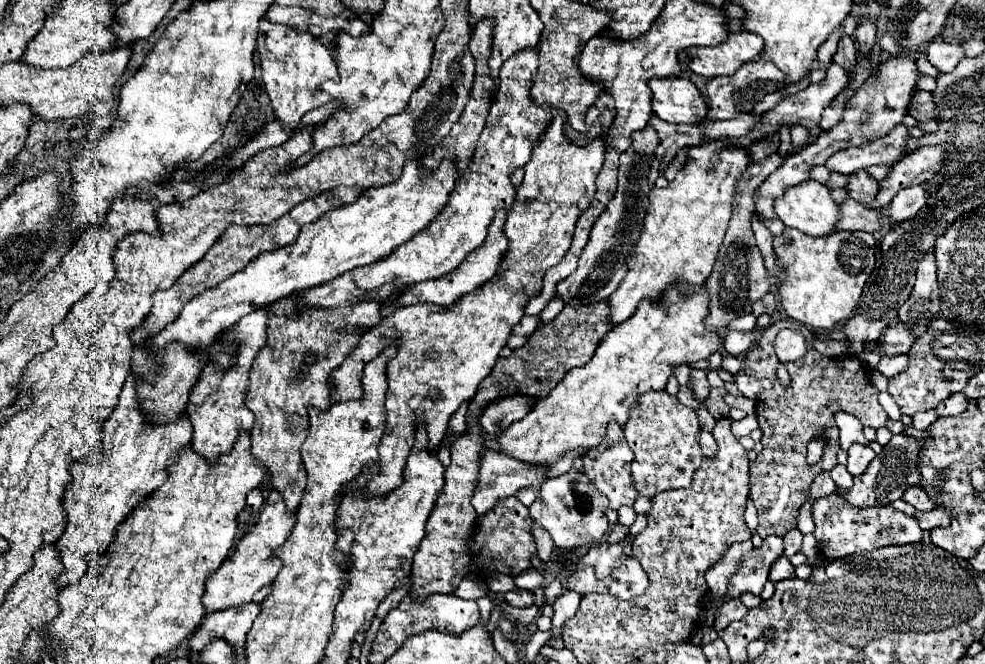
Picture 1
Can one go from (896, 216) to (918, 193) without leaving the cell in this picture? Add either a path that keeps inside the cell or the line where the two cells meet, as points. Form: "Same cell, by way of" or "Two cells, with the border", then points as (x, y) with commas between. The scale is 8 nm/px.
Same cell, by way of (898, 208)

